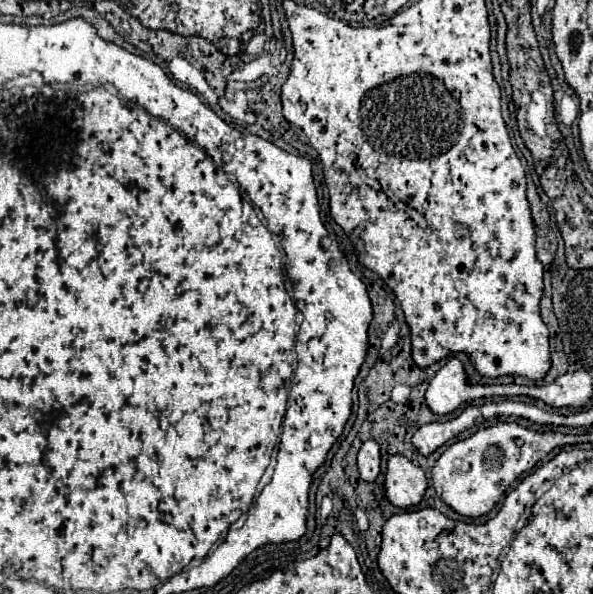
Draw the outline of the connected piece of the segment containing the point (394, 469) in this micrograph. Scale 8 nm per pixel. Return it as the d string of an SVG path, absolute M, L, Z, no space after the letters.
M394 455L388 461L386 469L386 497L396 507L418 505L426 491L426 475L422 467L414 465L404 455Z

